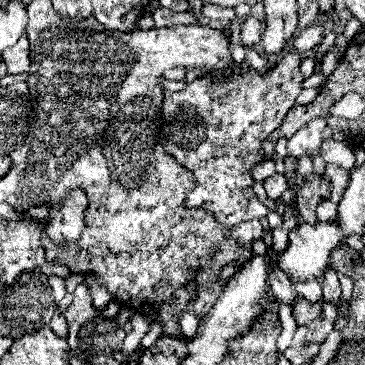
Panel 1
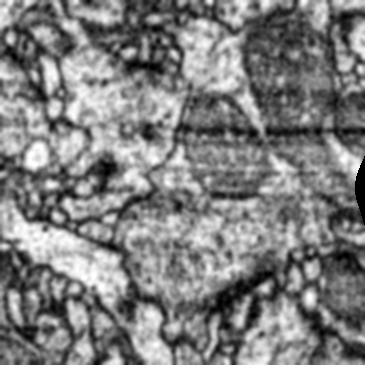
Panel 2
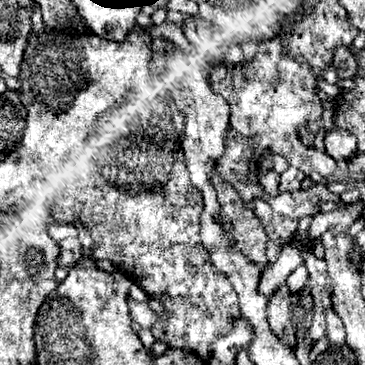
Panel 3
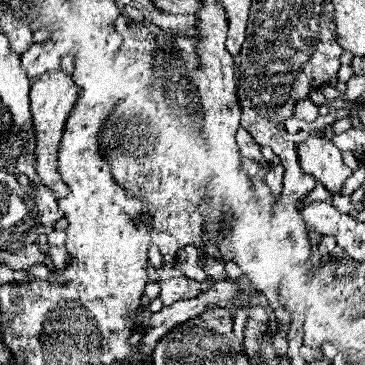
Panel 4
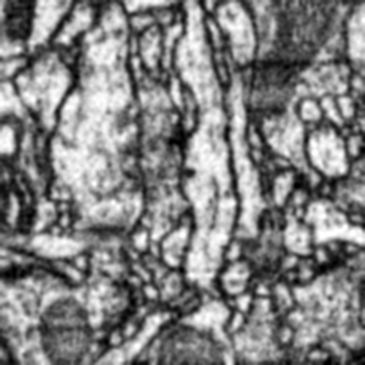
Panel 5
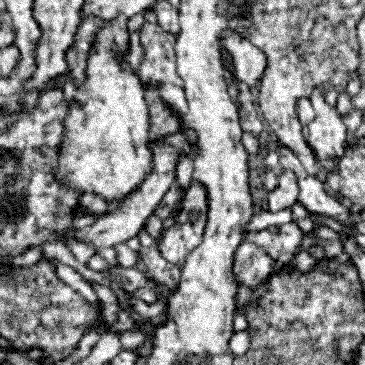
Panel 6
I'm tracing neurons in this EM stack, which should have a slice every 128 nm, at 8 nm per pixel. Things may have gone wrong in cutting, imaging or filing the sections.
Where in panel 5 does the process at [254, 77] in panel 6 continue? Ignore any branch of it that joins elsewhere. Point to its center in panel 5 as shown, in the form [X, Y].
[236, 22]

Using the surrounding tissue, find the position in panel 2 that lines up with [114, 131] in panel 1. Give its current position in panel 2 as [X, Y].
[241, 137]

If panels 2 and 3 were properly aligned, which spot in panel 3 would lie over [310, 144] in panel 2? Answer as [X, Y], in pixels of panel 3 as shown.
[53, 148]

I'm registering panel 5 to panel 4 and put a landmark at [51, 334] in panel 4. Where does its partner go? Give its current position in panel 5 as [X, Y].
[43, 322]

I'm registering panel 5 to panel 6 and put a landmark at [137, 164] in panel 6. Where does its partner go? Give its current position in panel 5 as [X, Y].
[127, 163]

